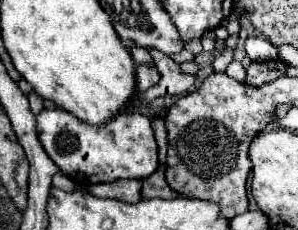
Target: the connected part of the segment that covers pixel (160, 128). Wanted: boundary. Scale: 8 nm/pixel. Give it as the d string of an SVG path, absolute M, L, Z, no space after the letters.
M153 118L151 126L153 126L153 132L155 132L157 146L159 146L159 162L163 164L165 154L167 154L167 128L165 128L165 124L163 124L161 118Z

